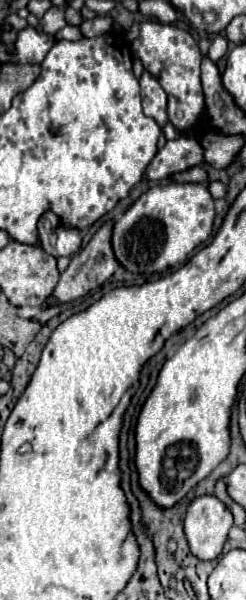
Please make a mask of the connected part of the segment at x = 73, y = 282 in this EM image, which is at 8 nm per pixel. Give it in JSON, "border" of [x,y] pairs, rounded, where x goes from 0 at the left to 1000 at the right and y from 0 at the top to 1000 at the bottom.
{"border":[[[431,370],[382,393],[374,400],[317,420],[293,427],[285,443],[244,457],[244,470],[220,480],[211,493],[195,497],[195,507],[268,507],[268,503],[301,503],[309,497],[350,493],[366,483],[398,483],[423,470],[447,467],[447,460],[463,457],[463,450],[480,447],[480,437],[455,423],[455,410],[447,410],[447,383],[455,383],[455,370]]]}

